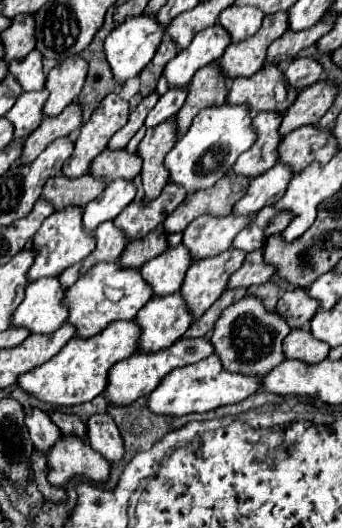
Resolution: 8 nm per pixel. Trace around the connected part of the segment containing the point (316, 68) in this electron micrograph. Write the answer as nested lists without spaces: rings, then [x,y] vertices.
[[[310,57],[310,59],[294,59],[288,69],[284,71],[284,77],[290,87],[294,89],[304,89],[312,83],[316,83],[322,77],[322,65]]]

